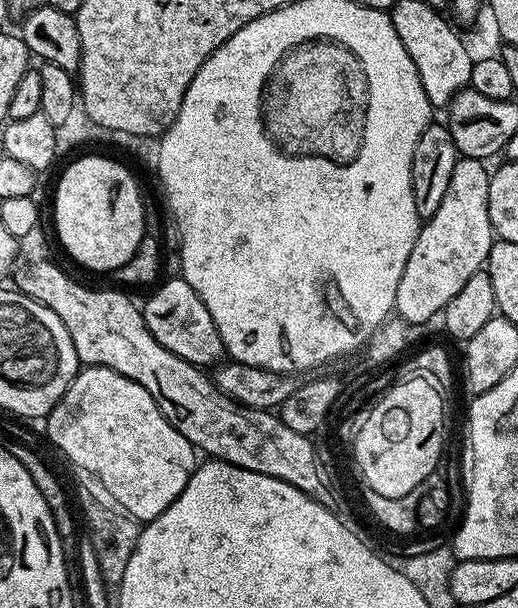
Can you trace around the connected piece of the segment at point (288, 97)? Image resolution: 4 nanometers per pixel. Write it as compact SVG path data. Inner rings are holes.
M304 36L304 40L296 40L296 44L288 44L288 48L284 48L284 52L276 56L276 64L268 68L268 76L264 76L264 84L260 84L260 100L256 100L256 104L260 104L260 108L256 108L256 112L260 112L260 140L268 140L268 148L276 148L276 152L280 152L280 156L288 156L288 160L324 160L324 164L332 164L332 168L352 168L352 164L360 160L360 152L364 152L363 141L368 128L368 120L362 120L364 80L354 58L340 48L308 46L308 36ZM343 76L348 76L348 84L340 81Z

